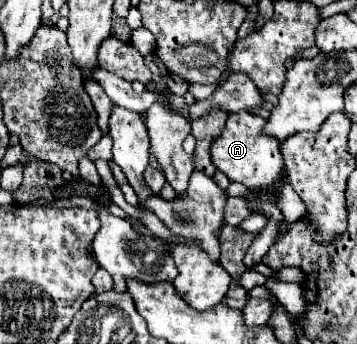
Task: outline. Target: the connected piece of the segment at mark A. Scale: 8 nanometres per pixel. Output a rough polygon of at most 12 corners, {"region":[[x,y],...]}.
{"region":[[232,112],[212,140],[214,166],[246,188],[280,182],[264,118]]}

